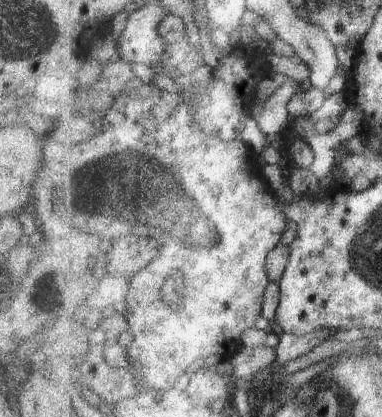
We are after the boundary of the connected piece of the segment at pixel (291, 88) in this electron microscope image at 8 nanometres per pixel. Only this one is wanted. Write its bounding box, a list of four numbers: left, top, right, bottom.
[256,76,300,142]

